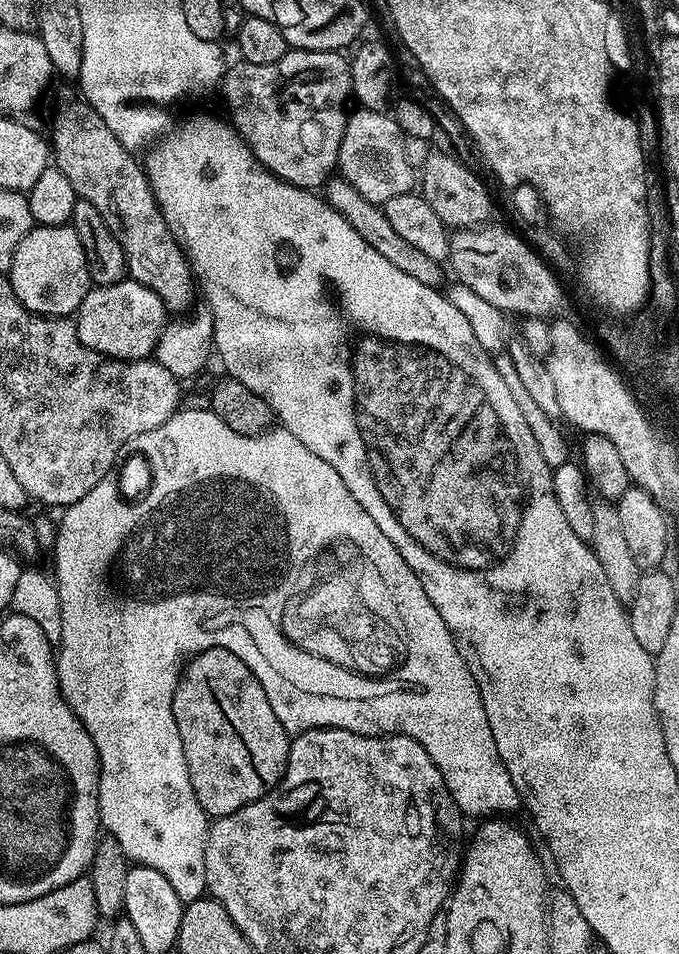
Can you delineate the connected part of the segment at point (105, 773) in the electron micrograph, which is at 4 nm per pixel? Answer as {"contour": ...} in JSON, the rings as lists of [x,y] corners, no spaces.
{"contour":[[[207,407],[186,408],[178,410],[158,430],[138,434],[138,438],[130,438],[130,442],[118,450],[120,462],[127,460],[133,452],[141,452],[147,458],[152,478],[144,500],[126,502],[125,497],[120,495],[118,482],[112,481],[110,471],[106,478],[102,478],[102,482],[98,482],[98,486],[94,486],[94,490],[90,490],[90,494],[86,494],[86,498],[78,498],[78,502],[63,509],[61,516],[64,517],[59,517],[56,533],[54,581],[61,602],[62,624],[58,651],[54,656],[56,677],[62,698],[72,713],[83,722],[96,747],[100,763],[100,785],[96,791],[100,827],[118,842],[118,846],[122,846],[124,857],[133,865],[145,864],[158,870],[158,874],[162,874],[162,878],[174,886],[174,894],[178,894],[182,902],[199,900],[205,895],[208,883],[204,851],[210,817],[202,810],[194,794],[194,786],[190,786],[186,754],[182,750],[182,738],[178,734],[172,709],[172,695],[176,689],[172,668],[179,669],[186,658],[211,648],[230,650],[230,654],[238,654],[238,658],[250,666],[254,678],[258,678],[262,690],[266,690],[266,698],[278,722],[282,722],[288,733],[299,734],[311,728],[345,728],[363,736],[409,736],[424,747],[426,754],[430,754],[465,817],[496,818],[501,814],[512,814],[508,812],[515,808],[519,809],[520,795],[514,782],[510,782],[510,774],[498,754],[498,746],[494,746],[494,734],[490,734],[490,722],[486,722],[482,694],[474,682],[474,674],[470,674],[470,666],[466,666],[454,642],[452,631],[446,622],[442,622],[442,614],[434,610],[434,602],[430,602],[426,590],[422,590],[418,574],[410,570],[406,558],[402,558],[394,542],[390,542],[390,538],[378,530],[374,518],[370,518],[370,514],[358,506],[350,490],[346,490],[342,478],[338,478],[338,470],[334,470],[330,462],[322,462],[318,454],[306,450],[306,446],[302,446],[302,442],[298,442],[298,438],[294,438],[294,434],[287,432],[283,426],[273,427],[259,436],[243,436],[220,423]]]}

